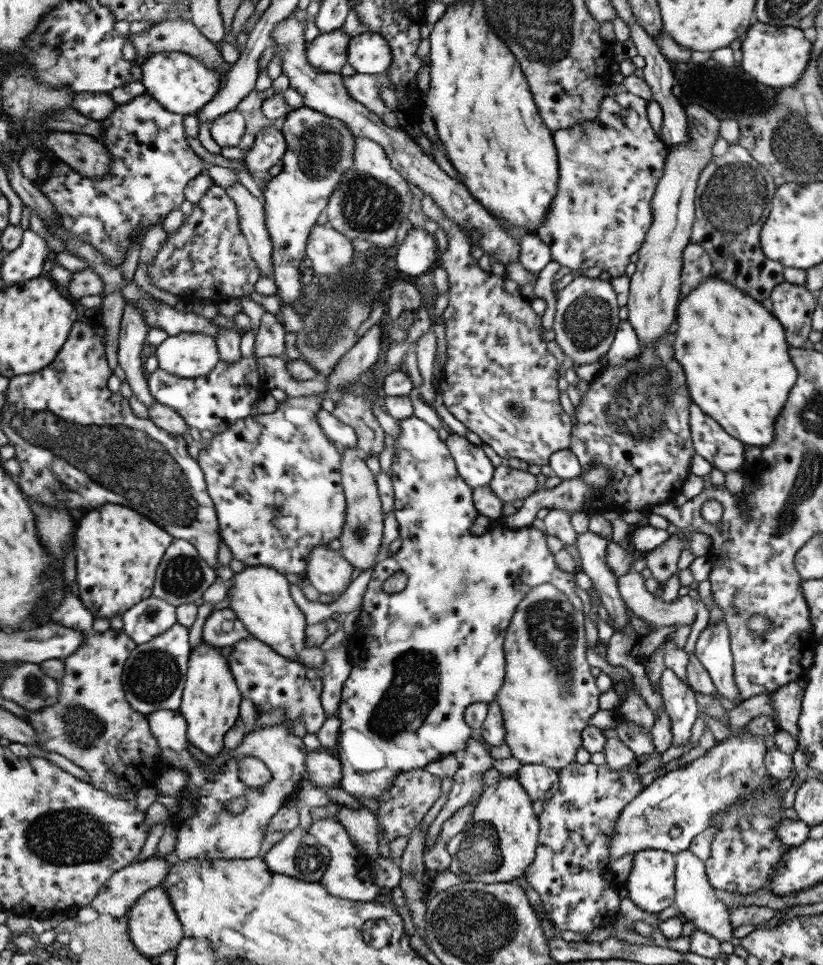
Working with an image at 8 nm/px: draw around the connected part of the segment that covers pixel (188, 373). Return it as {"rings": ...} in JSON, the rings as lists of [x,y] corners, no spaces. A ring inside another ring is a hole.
{"rings":[[[198,332],[167,335],[154,355],[161,370],[179,379],[205,376],[220,360],[214,338]]]}

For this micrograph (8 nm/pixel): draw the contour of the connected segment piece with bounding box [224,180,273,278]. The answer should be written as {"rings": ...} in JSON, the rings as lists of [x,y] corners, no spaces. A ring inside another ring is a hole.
{"rings":[[[239,181],[224,188],[225,194],[237,209],[238,227],[245,237],[250,257],[256,262],[261,277],[273,274],[271,262],[271,241],[264,225],[261,200],[252,196]]]}

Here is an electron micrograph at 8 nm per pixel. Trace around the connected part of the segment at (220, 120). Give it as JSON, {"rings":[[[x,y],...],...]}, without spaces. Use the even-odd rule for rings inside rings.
{"rings":[[[237,108],[212,120],[209,126],[211,139],[220,148],[237,147],[242,135],[243,118]]]}

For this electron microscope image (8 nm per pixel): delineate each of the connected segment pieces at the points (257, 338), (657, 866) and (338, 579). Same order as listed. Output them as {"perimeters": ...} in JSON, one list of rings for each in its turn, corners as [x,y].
{"perimeters":[[[[265,312],[260,320],[260,325],[254,331],[253,355],[278,356],[284,362],[289,359],[283,354],[283,336],[286,334],[282,325],[271,313]]],[[[645,849],[633,853],[629,875],[625,880],[626,897],[642,911],[659,913],[674,904],[673,855],[671,853]]],[[[317,546],[306,558],[305,570],[301,577],[311,583],[317,592],[338,598],[350,584],[352,566],[341,556],[340,552],[326,546]]]]}

